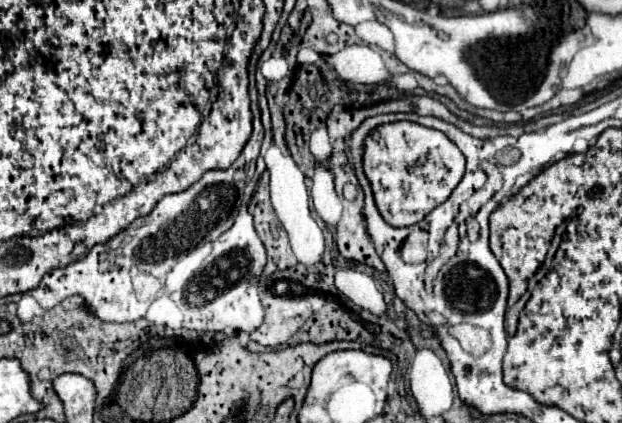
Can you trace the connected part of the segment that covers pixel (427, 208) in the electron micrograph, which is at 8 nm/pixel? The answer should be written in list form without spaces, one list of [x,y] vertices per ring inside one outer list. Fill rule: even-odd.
[[[393,122],[367,136],[363,168],[383,220],[401,228],[421,222],[433,208],[451,196],[465,174],[465,158],[443,132],[413,122]],[[423,154],[427,162],[417,166],[417,158]]]

